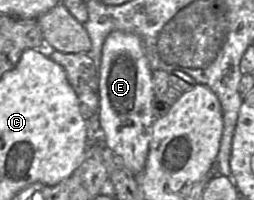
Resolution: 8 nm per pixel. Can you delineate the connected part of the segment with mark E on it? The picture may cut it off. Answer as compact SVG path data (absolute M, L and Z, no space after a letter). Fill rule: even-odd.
M115 30L102 47L99 74L99 121L107 146L134 174L143 171L152 137L153 83L143 43L136 34Z

